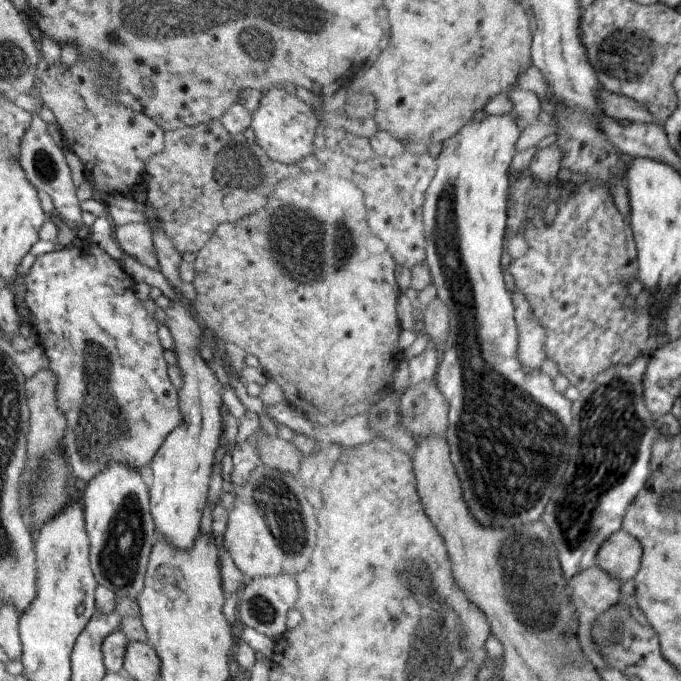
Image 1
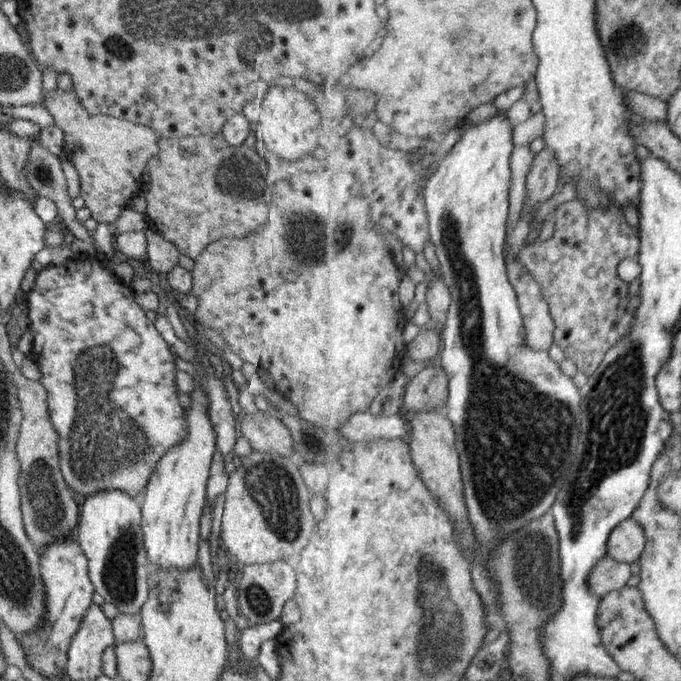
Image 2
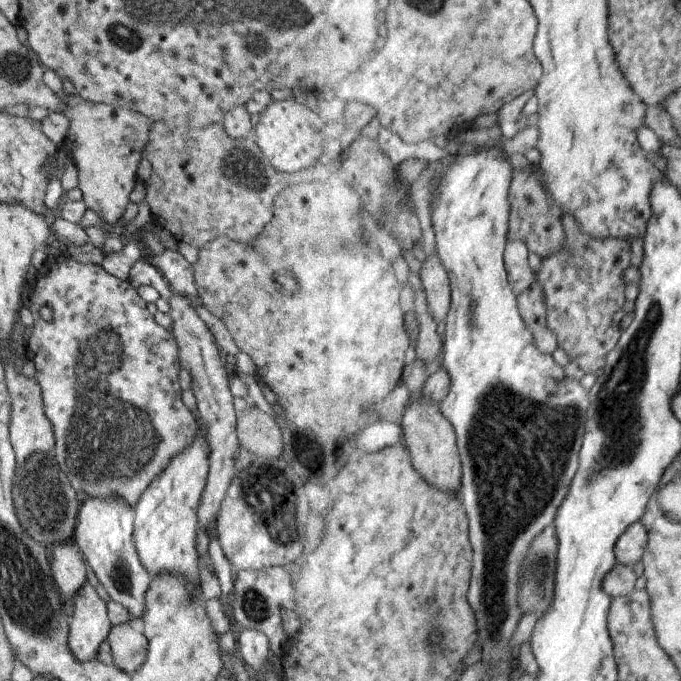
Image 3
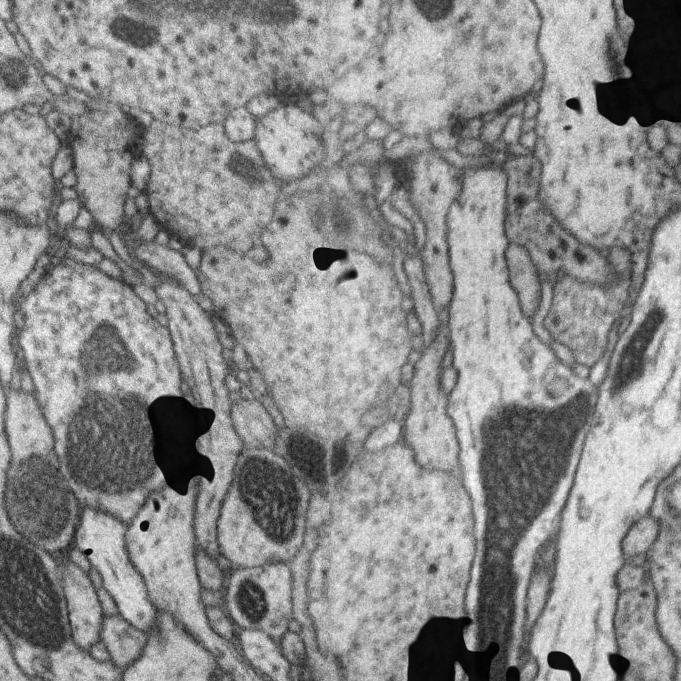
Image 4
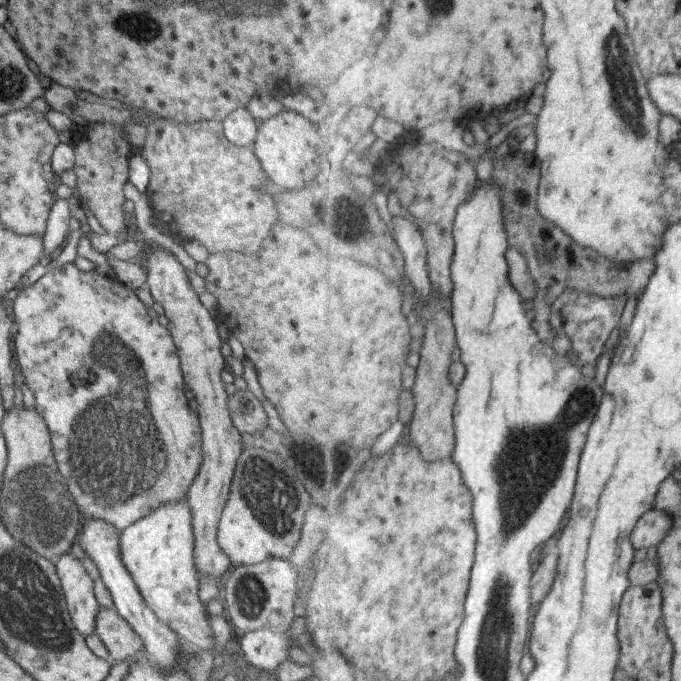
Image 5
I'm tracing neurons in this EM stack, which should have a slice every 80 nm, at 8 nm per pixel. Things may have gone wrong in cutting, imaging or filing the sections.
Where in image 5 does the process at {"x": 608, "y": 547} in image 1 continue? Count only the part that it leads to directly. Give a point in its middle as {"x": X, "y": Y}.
{"x": 651, "y": 530}

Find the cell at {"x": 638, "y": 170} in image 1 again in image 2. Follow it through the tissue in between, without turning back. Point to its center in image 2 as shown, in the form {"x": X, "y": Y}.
{"x": 624, "y": 427}

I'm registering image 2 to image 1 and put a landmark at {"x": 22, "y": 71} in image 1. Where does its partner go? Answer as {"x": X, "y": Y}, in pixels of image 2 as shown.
{"x": 21, "y": 80}

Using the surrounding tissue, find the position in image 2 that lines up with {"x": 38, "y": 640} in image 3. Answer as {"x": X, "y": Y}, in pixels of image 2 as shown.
{"x": 37, "y": 649}

